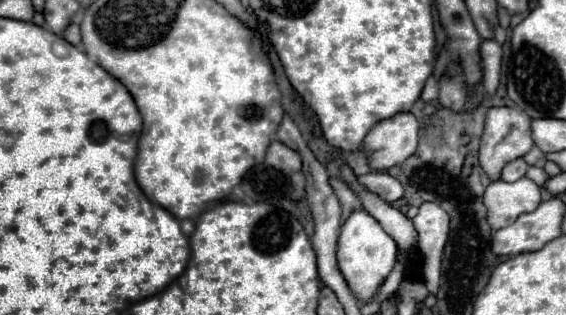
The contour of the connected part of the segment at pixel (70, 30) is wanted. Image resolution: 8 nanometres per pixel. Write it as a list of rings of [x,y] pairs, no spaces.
[[[71,23],[71,25],[69,25],[65,31],[63,31],[63,39],[65,39],[65,41],[69,41],[71,45],[79,47],[79,45],[81,45],[81,33],[79,33],[79,25]]]

